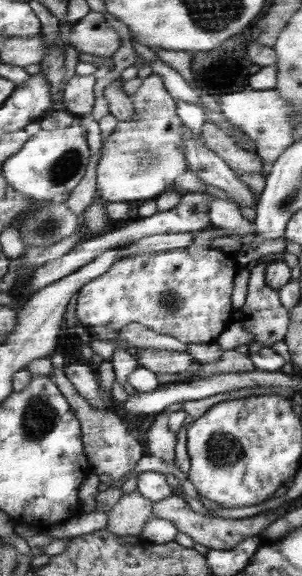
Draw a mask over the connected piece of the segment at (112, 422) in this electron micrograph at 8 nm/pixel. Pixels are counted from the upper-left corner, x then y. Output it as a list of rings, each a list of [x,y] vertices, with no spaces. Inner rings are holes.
[[[52,369],[50,381],[57,384],[57,389],[68,399],[69,406],[72,407],[77,420],[81,421],[82,442],[85,443],[86,457],[89,457],[90,463],[93,465],[94,474],[106,473],[106,475],[110,475],[112,480],[116,481],[119,477],[130,471],[136,461],[145,453],[144,448],[138,444],[134,437],[128,435],[126,425],[114,413],[114,409],[108,409],[104,414],[94,411],[86,403],[86,400],[76,394],[76,390],[66,380],[62,370]]]

